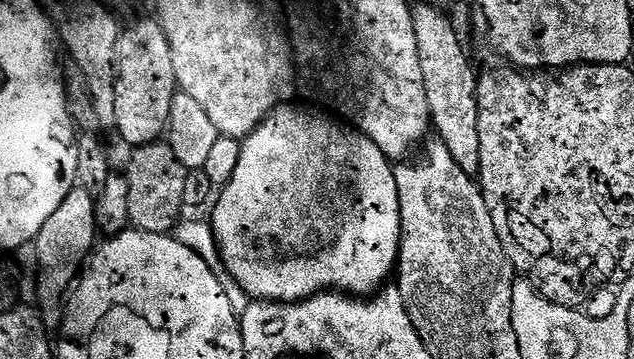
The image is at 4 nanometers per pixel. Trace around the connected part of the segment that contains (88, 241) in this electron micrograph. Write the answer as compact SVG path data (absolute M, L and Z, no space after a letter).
M80 185L74 187L71 193L67 193L63 205L59 205L55 213L51 213L47 225L43 225L43 229L39 229L37 234L35 246L39 257L39 270L35 306L41 312L41 320L50 329L60 328L65 317L65 304L98 242L94 198L94 195L84 191Z

